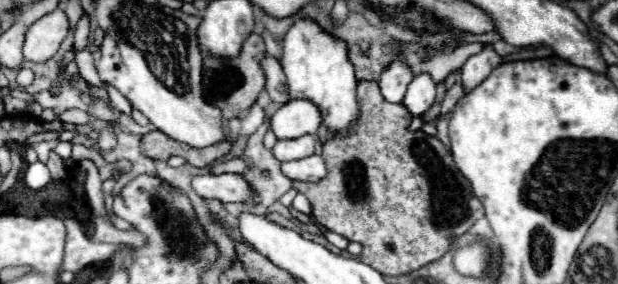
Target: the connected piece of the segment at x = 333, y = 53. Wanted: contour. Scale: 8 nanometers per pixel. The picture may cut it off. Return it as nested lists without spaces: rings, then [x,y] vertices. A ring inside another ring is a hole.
[[[299,19],[285,35],[281,65],[289,81],[289,97],[315,103],[323,115],[323,125],[333,135],[347,135],[359,117],[359,101],[355,93],[357,79],[347,59],[345,43],[323,33],[313,21]]]

